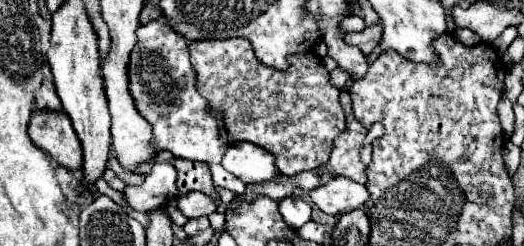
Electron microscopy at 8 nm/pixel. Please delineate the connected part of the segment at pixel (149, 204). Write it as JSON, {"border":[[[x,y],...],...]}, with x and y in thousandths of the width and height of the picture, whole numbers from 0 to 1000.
{"border":[[[300,663],[269,760],[239,760],[246,833],[273,866],[303,850],[315,817],[334,809],[338,793],[338,695],[326,663]]]}

